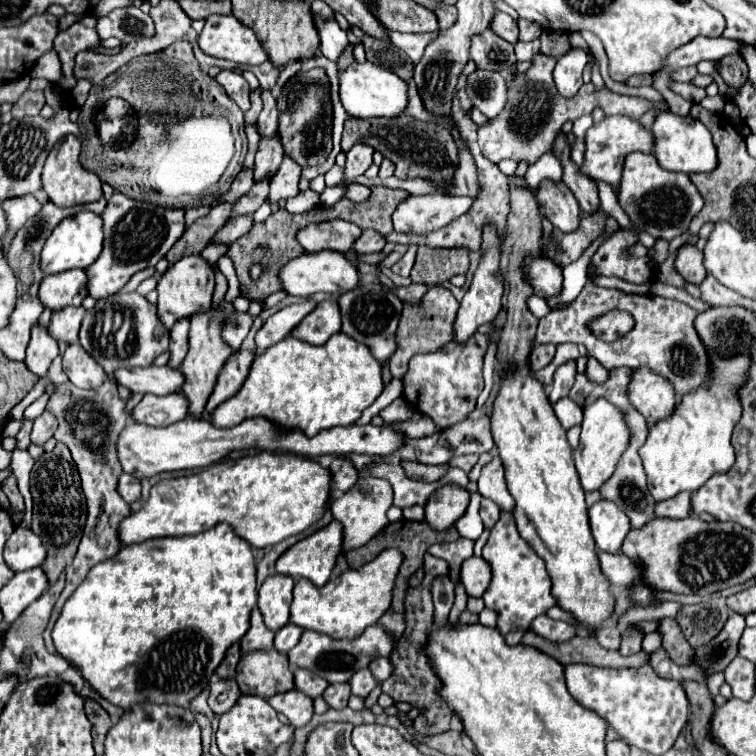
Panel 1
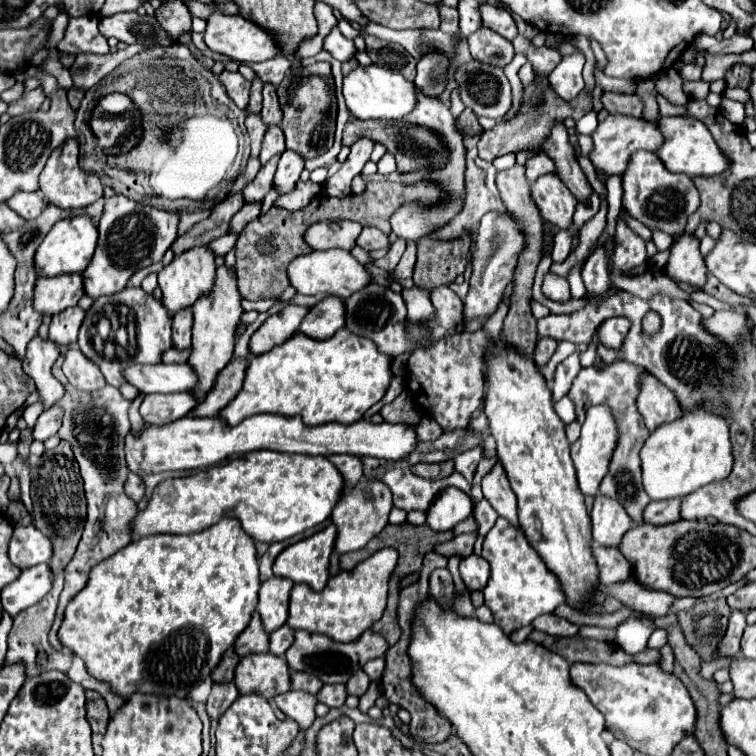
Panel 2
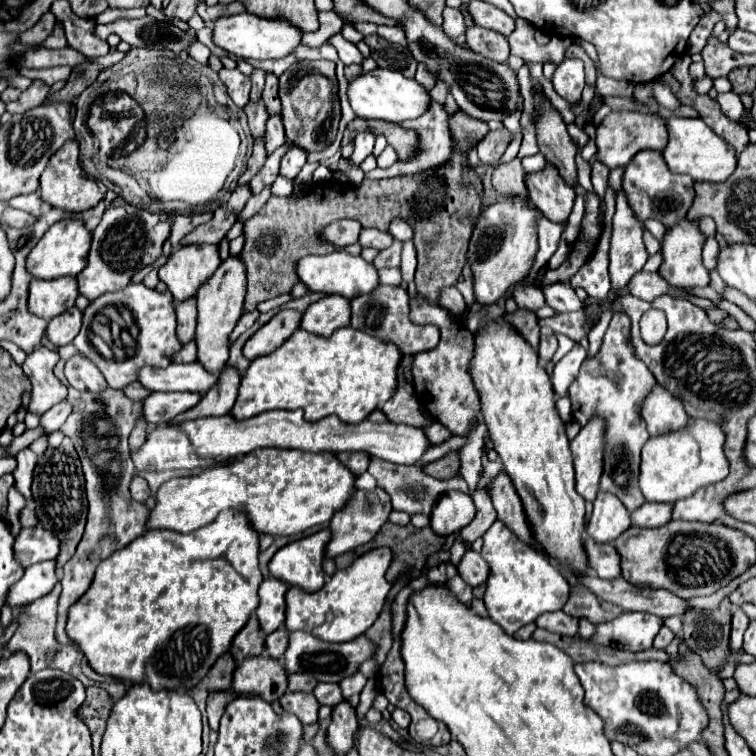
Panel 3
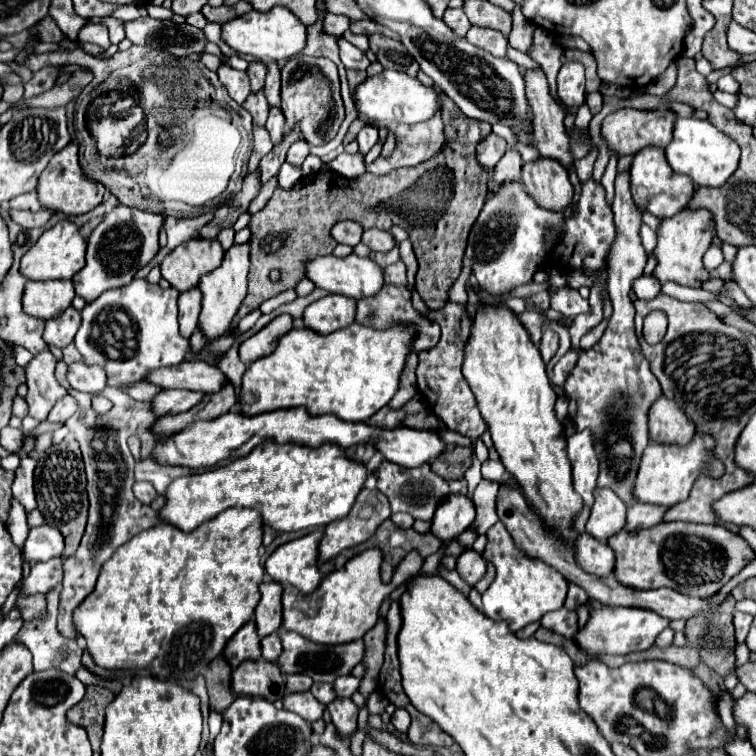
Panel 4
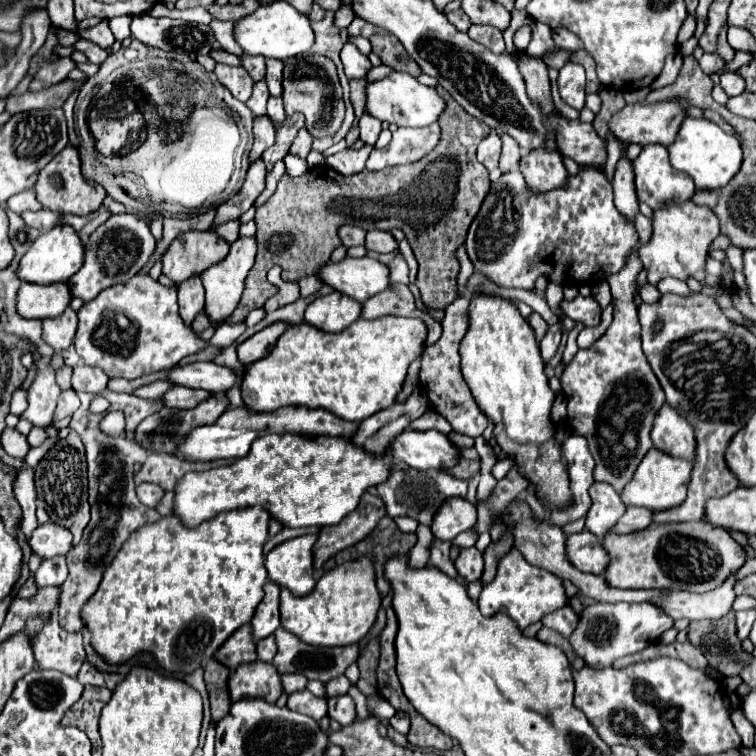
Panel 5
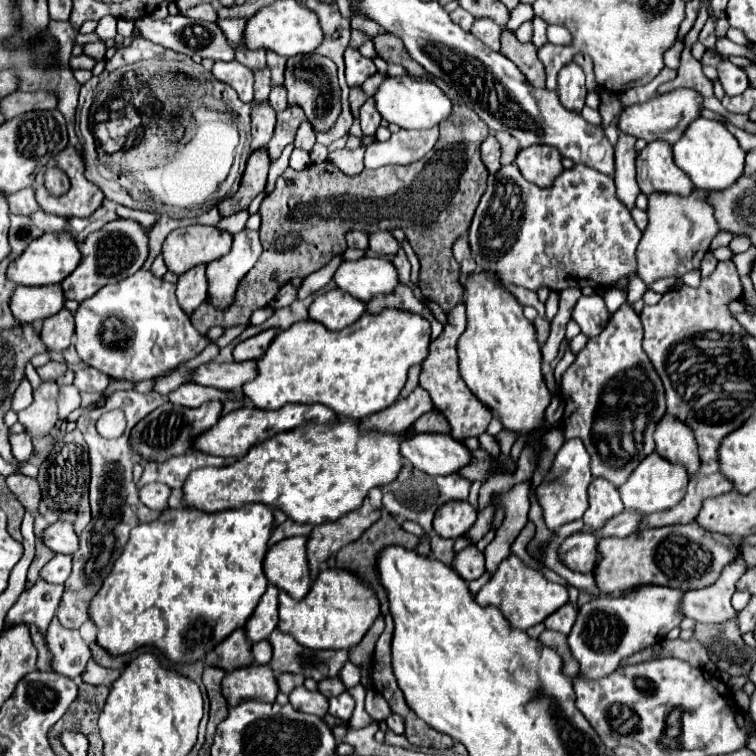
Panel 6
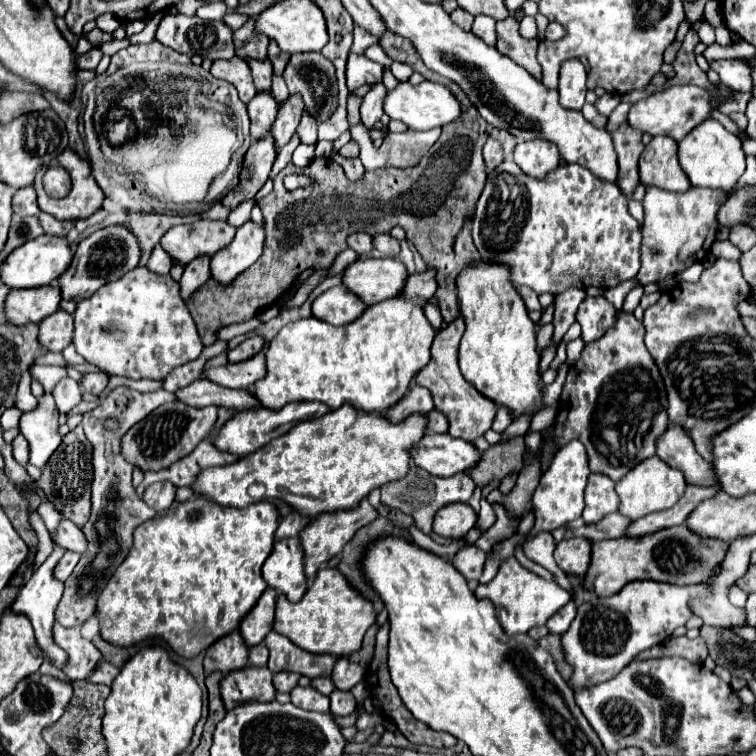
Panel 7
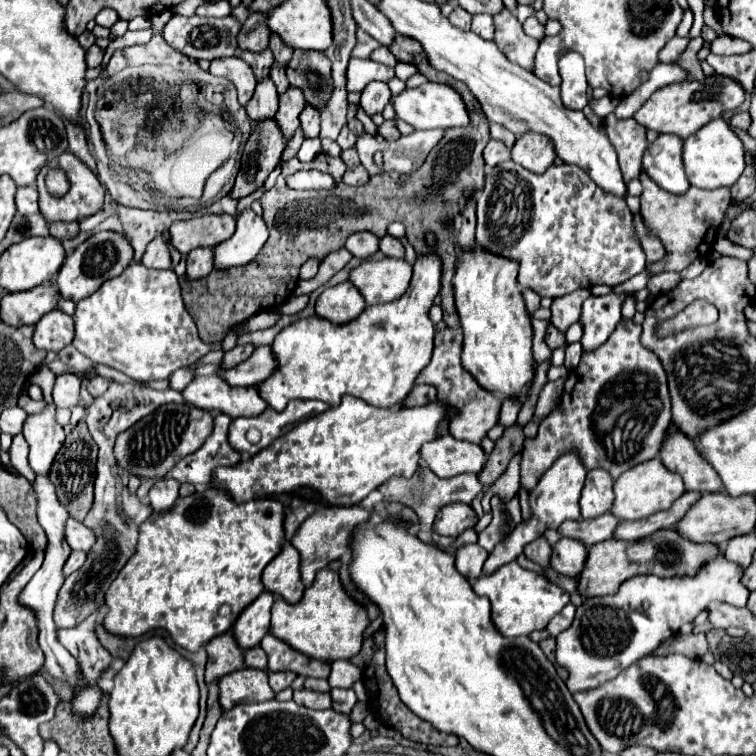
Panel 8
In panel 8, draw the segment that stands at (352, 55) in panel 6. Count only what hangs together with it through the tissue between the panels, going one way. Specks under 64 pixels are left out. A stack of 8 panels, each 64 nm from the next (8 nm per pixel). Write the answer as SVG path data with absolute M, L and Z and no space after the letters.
M350 58L348 64L348 92L362 92L372 80L388 82L394 76L394 70L378 64L374 60Z

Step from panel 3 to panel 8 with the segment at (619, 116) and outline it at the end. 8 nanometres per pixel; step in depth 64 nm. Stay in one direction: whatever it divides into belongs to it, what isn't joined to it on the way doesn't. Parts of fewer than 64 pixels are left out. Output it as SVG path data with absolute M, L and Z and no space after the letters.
M714 74L700 84L678 82L656 90L634 114L634 120L646 130L654 130L658 134L676 134L684 140L710 120L720 118L724 110L734 110L738 104L742 104L742 100L744 100L744 90L734 80L726 80L726 76Z

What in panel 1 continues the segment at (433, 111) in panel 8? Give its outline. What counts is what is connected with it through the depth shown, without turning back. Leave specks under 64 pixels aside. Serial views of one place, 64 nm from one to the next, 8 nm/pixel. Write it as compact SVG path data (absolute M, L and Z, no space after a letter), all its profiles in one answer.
M352 62L346 70L338 72L340 80L340 102L344 110L352 118L374 118L374 116L396 116L404 112L408 94L406 94L406 82L398 78L394 72L380 68L372 62Z

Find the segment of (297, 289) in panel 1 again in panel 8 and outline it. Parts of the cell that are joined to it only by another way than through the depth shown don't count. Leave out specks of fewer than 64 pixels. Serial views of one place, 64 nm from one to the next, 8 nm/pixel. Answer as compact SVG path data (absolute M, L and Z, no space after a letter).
M382 258L364 260L360 266L352 268L350 282L364 296L366 304L392 302L406 292L412 278L412 266L406 260Z

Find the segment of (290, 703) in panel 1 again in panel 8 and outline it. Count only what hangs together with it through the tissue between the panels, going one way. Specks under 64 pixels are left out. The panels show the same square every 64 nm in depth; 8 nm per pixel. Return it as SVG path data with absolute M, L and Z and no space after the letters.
M294 690L294 702L312 710L326 710L330 708L330 694L314 690Z

